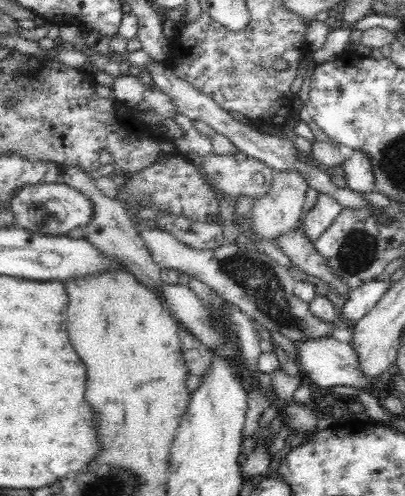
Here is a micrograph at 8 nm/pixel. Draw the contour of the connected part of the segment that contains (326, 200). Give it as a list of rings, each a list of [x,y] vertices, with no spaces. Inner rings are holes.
[[[318,192],[317,203],[303,215],[303,229],[305,235],[313,241],[321,236],[322,232],[331,226],[335,217],[341,212],[341,205],[339,205],[331,196],[325,192]]]

